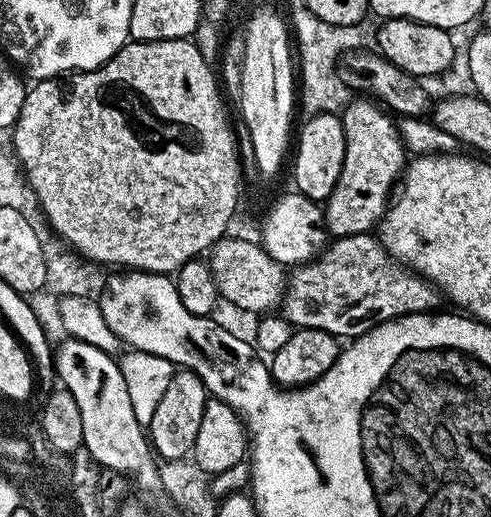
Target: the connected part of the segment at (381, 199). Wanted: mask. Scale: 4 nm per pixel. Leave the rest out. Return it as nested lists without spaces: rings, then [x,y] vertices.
[[[355,97],[342,113],[345,161],[333,193],[325,200],[325,226],[332,236],[366,235],[383,221],[389,200],[409,162],[396,120],[374,98]]]

